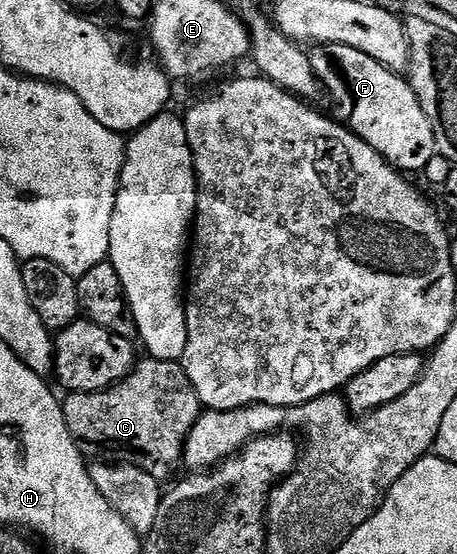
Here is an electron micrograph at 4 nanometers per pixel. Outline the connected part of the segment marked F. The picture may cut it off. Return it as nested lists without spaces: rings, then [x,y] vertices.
[[[318,46],[315,51],[310,54],[310,63],[316,76],[322,82],[323,91],[327,95],[330,93],[330,98],[334,101],[335,108],[338,109],[337,121],[341,122],[360,140],[364,140],[370,145],[395,170],[422,172],[435,156],[438,145],[436,136],[432,132],[432,124],[428,120],[424,108],[420,108],[420,100],[414,89],[410,87],[409,81],[401,73],[384,68],[376,60],[372,60],[372,56],[364,56],[364,52],[356,52],[356,48]]]

